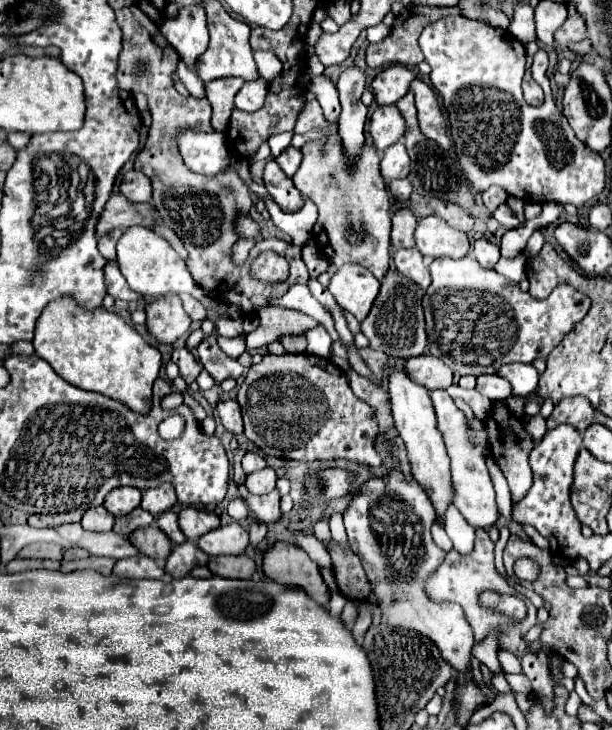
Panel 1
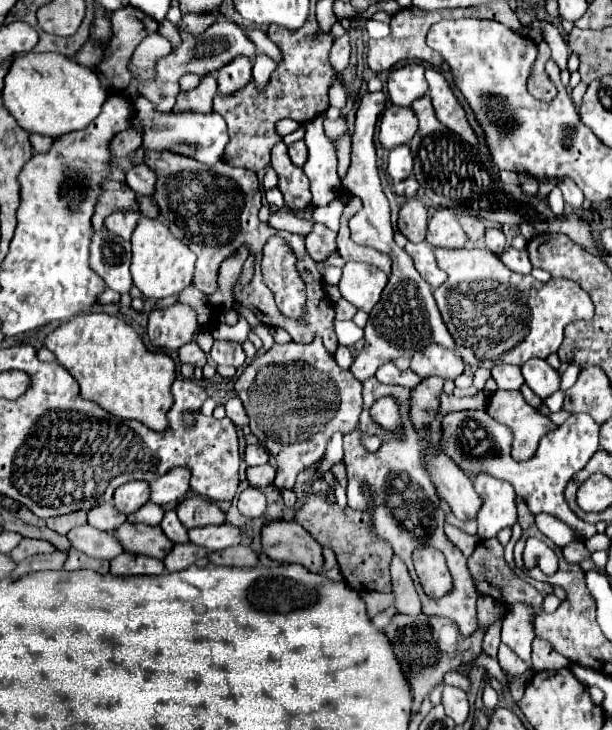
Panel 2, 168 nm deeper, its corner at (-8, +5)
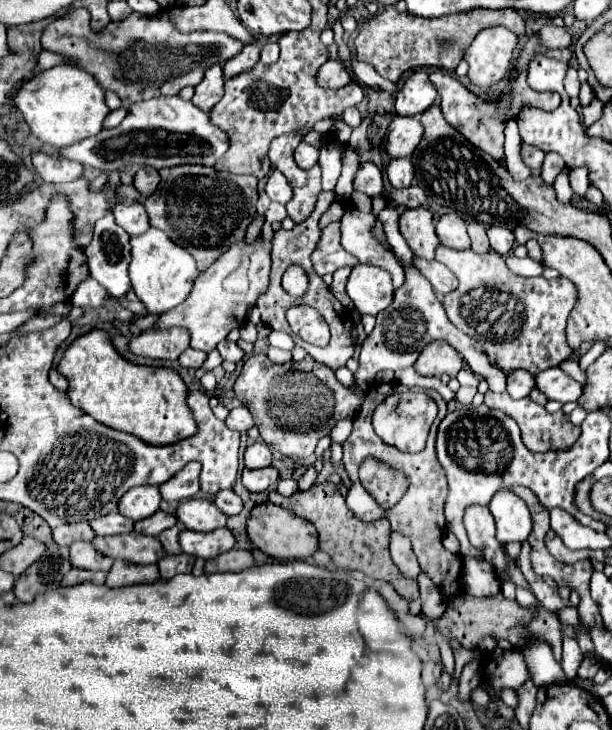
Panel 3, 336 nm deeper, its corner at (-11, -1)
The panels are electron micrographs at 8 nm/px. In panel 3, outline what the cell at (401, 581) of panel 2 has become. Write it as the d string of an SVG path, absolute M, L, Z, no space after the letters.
M396 531L390 533L390 555L392 555L392 561L400 567L400 571L404 571L404 575L416 577L420 573L418 559L416 559L410 539L406 535L396 533Z

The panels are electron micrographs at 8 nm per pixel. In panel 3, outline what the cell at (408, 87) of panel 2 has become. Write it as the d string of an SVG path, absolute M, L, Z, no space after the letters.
M424 71L412 73L396 95L396 113L402 117L416 117L436 101L436 87Z

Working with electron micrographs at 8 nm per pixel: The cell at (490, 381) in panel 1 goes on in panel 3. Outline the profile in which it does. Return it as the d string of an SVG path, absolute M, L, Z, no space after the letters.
M520 369L520 371L508 373L508 393L512 399L522 399L522 397L530 395L530 391L534 387L536 387L534 375L530 375L528 371Z

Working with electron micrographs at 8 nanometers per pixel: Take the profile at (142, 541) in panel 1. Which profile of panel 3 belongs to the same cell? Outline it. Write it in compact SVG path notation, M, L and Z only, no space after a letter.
M136 531L128 535L112 535L112 537L94 537L92 547L112 559L124 559L138 565L158 563L164 557L164 549L160 541L150 535L136 535Z

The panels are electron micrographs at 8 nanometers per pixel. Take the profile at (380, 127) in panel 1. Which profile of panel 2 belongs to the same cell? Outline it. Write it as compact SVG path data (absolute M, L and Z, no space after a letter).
M391 105L383 111L379 123L379 141L385 149L393 149L407 143L417 131L417 117L413 109Z

